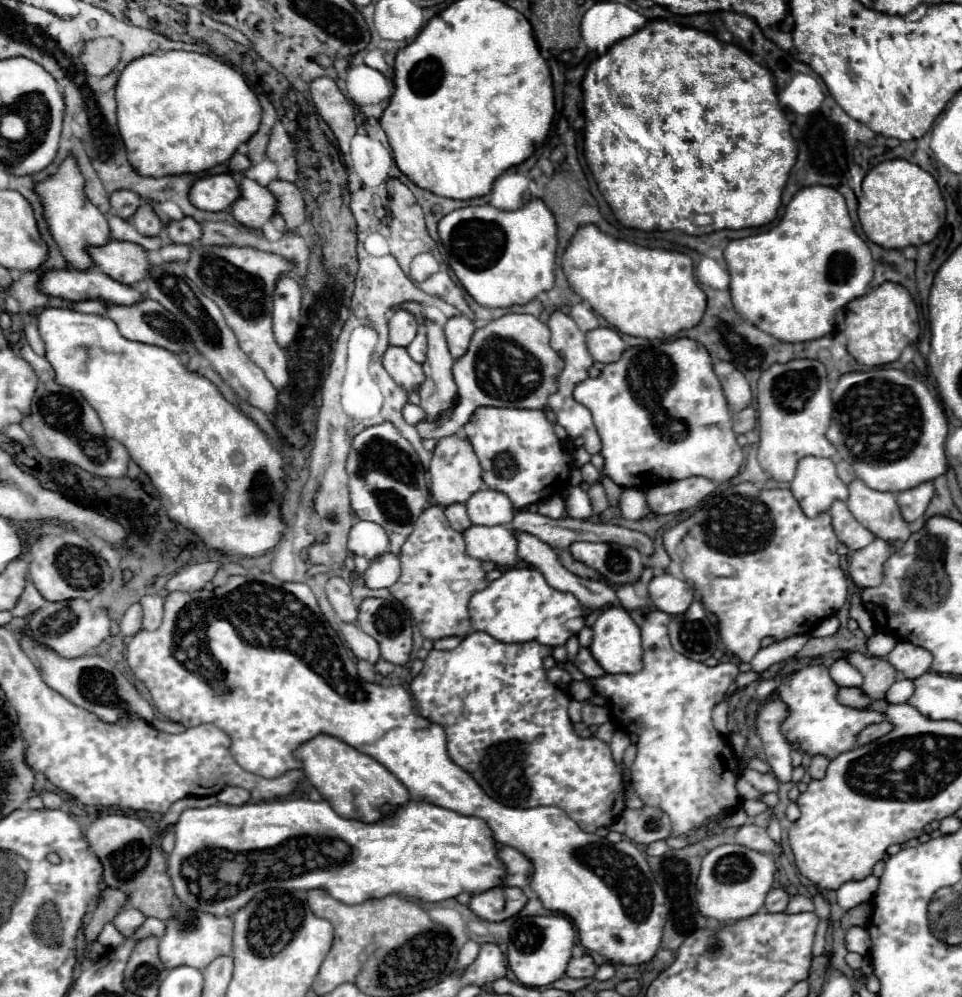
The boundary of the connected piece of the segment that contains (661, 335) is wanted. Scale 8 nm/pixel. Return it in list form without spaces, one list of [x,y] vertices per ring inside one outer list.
[[[582,225],[570,239],[562,255],[562,269],[568,277],[570,287],[592,305],[592,309],[602,315],[610,325],[620,333],[644,337],[644,339],[670,339],[682,329],[698,325],[706,309],[706,295],[696,283],[692,259],[686,253],[668,251],[668,249],[650,249],[636,243],[628,243],[608,233],[600,231],[596,225]]]

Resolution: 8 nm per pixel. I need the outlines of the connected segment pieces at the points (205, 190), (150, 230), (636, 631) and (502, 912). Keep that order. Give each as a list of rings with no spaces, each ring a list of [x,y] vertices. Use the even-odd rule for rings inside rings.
[[[220,173],[196,179],[190,187],[188,197],[198,209],[226,211],[240,197],[240,189],[230,173]]]
[[[144,203],[136,209],[136,213],[132,215],[132,223],[142,235],[158,235],[162,229],[162,221],[158,219],[150,203]]]
[[[610,607],[598,615],[594,623],[594,639],[590,651],[594,659],[606,669],[606,673],[638,673],[642,669],[642,641],[640,627],[632,621],[624,607]]]
[[[492,887],[484,893],[472,895],[468,907],[486,921],[504,921],[512,915],[516,915],[524,905],[528,897],[516,889],[516,887]]]

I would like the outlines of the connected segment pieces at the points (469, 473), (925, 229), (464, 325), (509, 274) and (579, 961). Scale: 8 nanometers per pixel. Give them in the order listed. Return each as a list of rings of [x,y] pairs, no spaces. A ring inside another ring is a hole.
[[[448,435],[438,441],[436,449],[432,451],[432,461],[430,461],[428,473],[430,473],[432,497],[442,507],[452,505],[452,503],[466,503],[470,499],[470,495],[487,487],[480,477],[482,469],[480,469],[478,457],[476,457],[470,441],[466,437],[458,437],[458,435]]]
[[[890,159],[874,165],[862,181],[858,205],[866,237],[884,249],[924,245],[936,237],[946,221],[946,207],[936,179],[906,159]]]
[[[458,315],[458,317],[450,317],[444,325],[444,333],[446,333],[446,341],[448,341],[448,349],[452,353],[454,359],[462,357],[462,353],[466,353],[468,345],[470,345],[470,337],[474,333],[474,323],[464,317],[464,315]]]
[[[530,199],[514,211],[502,211],[492,205],[456,209],[442,217],[438,235],[448,255],[448,265],[478,305],[522,305],[554,287],[556,221],[540,199]]]
[[[582,955],[582,957],[570,959],[568,969],[566,969],[568,977],[592,977],[594,973],[596,973],[596,965],[594,965],[590,955]]]

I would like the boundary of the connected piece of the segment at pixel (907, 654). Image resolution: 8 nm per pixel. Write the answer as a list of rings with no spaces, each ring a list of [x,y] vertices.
[[[898,641],[896,649],[892,649],[886,659],[900,671],[904,673],[906,679],[916,679],[922,673],[930,671],[932,665],[932,655],[924,647],[918,647],[910,641]]]

